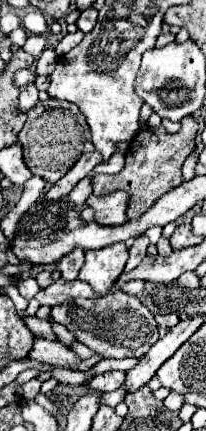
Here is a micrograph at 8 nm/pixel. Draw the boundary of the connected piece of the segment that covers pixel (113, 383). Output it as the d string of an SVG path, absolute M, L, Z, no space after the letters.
M105 372L97 374L87 382L87 388L97 388L101 392L111 392L117 390L125 380L125 372Z

